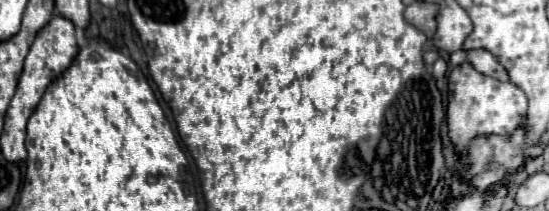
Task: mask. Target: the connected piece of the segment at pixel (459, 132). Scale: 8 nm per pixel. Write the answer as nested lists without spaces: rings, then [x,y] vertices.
[[[467,61],[453,67],[447,79],[449,79],[447,125],[449,125],[449,139],[455,145],[455,153],[465,155],[471,139],[477,135],[489,135],[489,133],[507,135],[523,123],[523,117],[527,115],[527,99],[517,85],[501,83],[497,79],[481,75]]]

